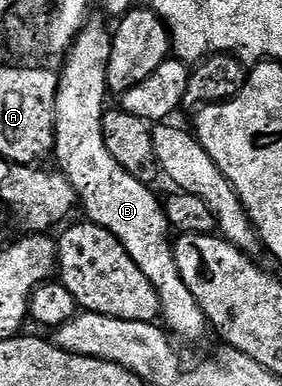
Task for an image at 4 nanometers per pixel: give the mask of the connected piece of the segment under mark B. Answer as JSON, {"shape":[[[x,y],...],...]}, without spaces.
{"shape":[[[89,21],[84,28],[76,34],[71,47],[63,56],[64,68],[59,68],[60,84],[56,94],[56,145],[54,159],[57,159],[59,170],[64,172],[70,185],[76,190],[79,206],[84,207],[87,222],[106,229],[130,253],[130,261],[142,269],[146,281],[154,285],[154,293],[158,293],[160,302],[160,319],[163,326],[177,340],[200,339],[209,334],[210,324],[198,301],[194,301],[194,293],[186,289],[186,281],[182,281],[182,273],[178,273],[178,261],[174,257],[172,244],[173,236],[170,234],[168,218],[164,212],[161,196],[152,192],[153,188],[147,183],[138,181],[138,177],[130,177],[114,157],[110,157],[110,149],[106,149],[106,137],[102,137],[102,121],[106,104],[104,98],[110,95],[108,89],[108,66],[110,65],[110,49],[112,48],[113,32],[108,31],[100,23]]]}

